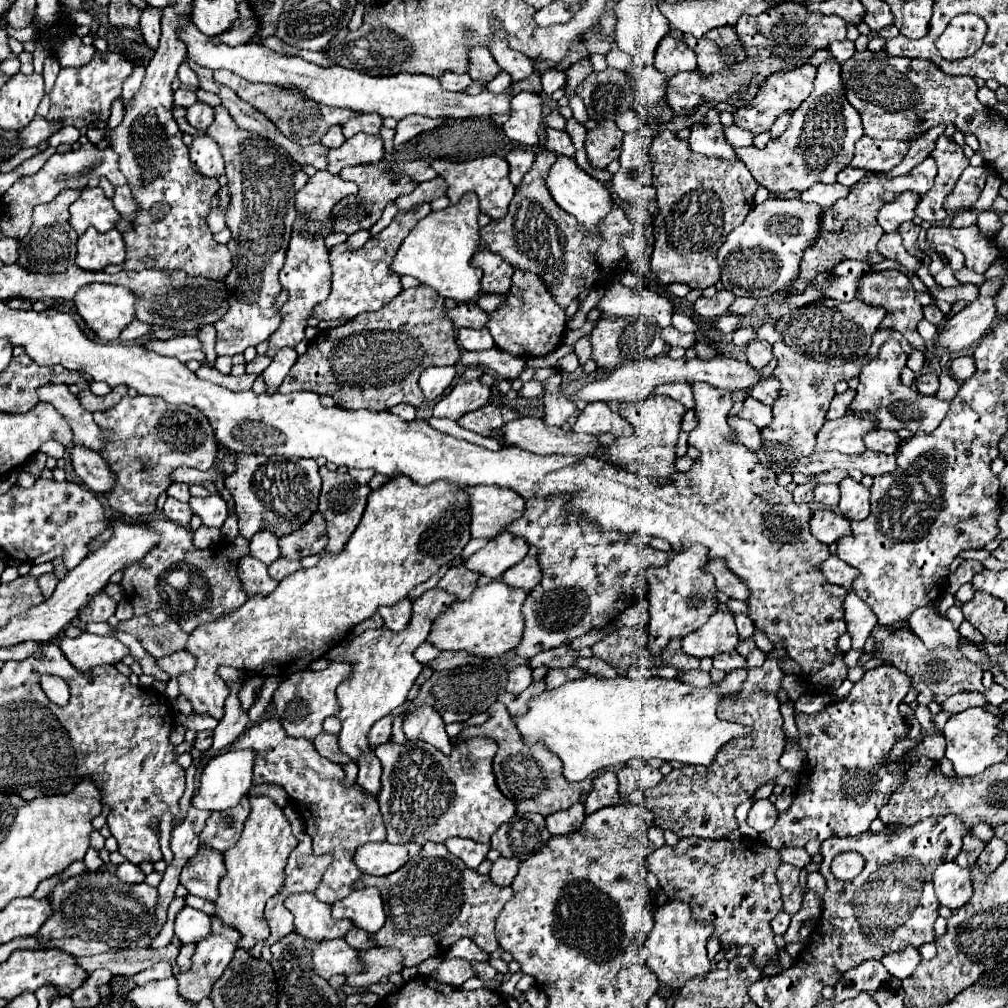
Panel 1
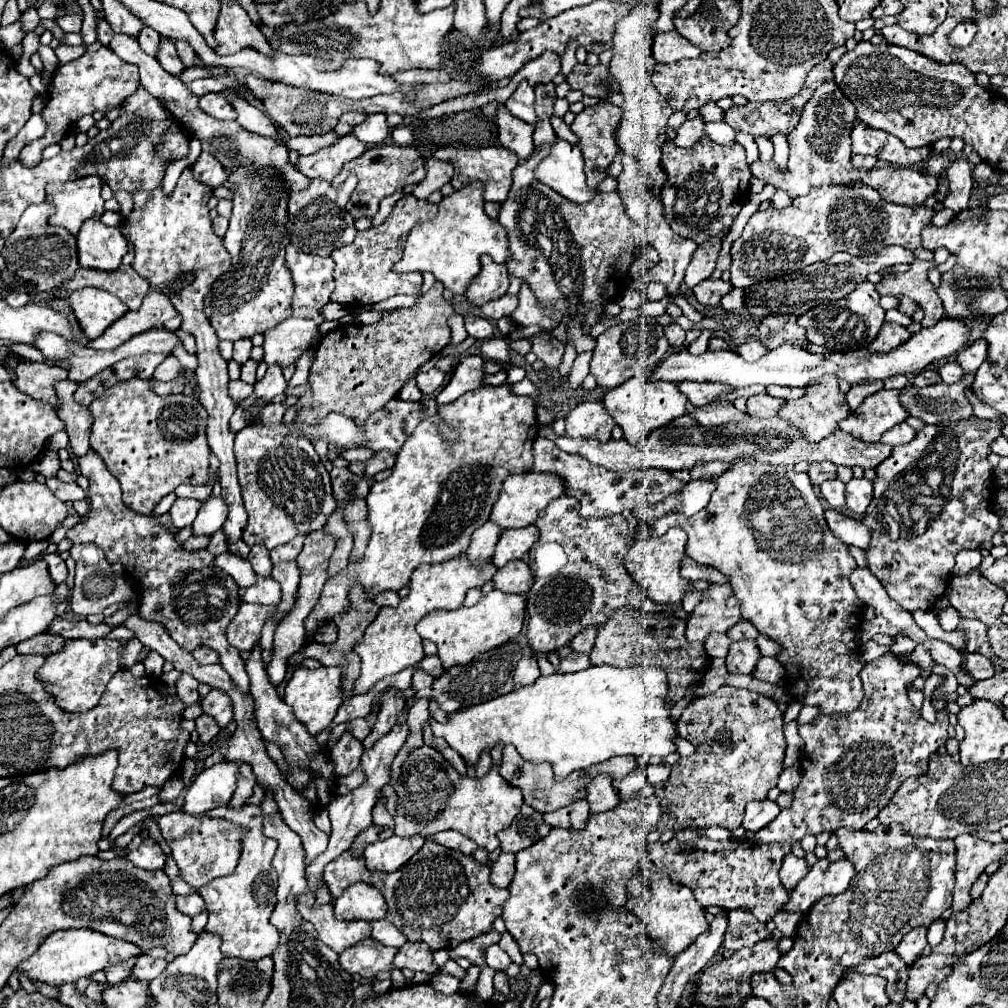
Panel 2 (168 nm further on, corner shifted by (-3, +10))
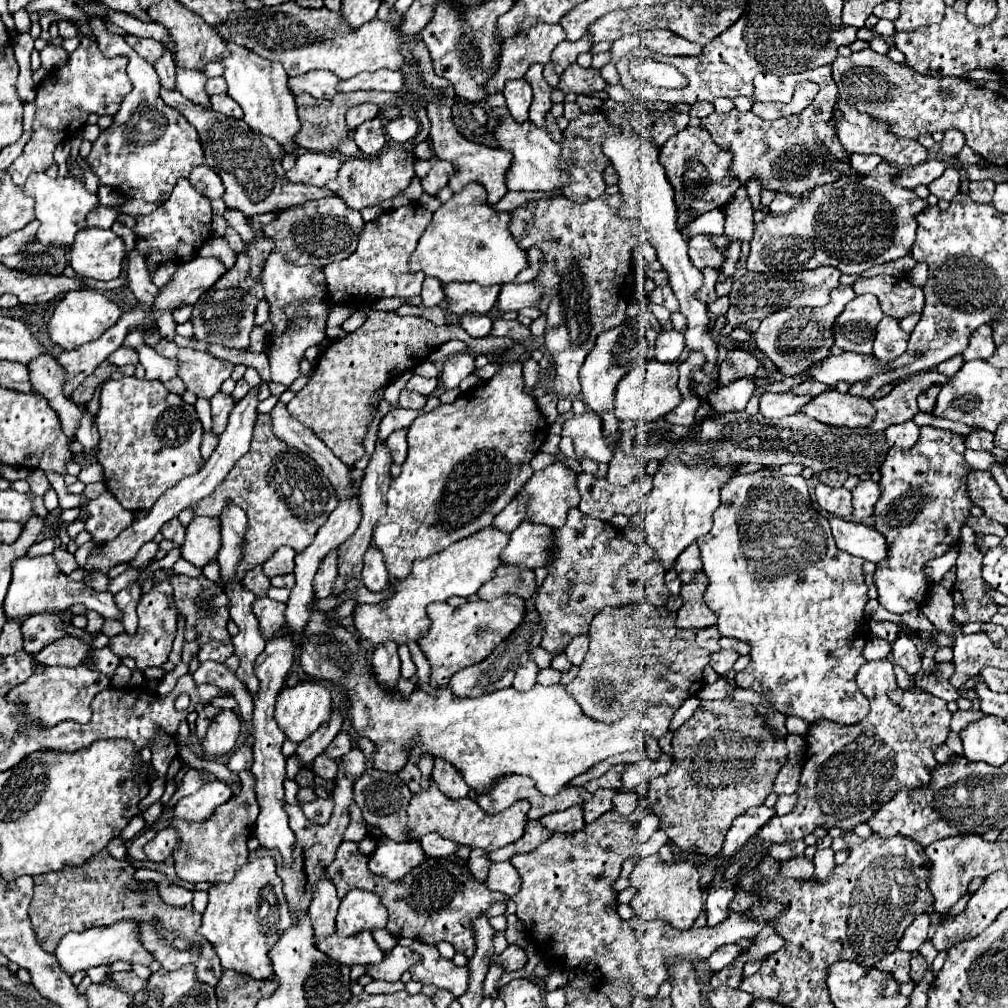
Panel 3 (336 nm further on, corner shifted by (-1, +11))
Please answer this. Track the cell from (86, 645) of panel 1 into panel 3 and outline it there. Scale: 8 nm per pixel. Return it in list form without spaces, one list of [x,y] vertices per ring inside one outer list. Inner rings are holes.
[[[87,657],[87,661],[83,661],[83,665],[79,665],[79,667],[43,665],[43,673],[35,673],[25,683],[13,687],[7,693],[7,699],[25,703],[27,721],[41,721],[47,727],[53,727],[67,719],[87,723],[87,721],[91,721],[89,707],[91,707],[93,697],[111,683],[111,677],[91,669],[91,661],[93,661],[93,657]]]

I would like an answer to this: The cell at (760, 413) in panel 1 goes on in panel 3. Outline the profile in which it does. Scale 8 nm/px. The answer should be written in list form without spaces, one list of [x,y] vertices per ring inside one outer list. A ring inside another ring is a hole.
[[[767,393],[767,395],[761,395],[761,415],[767,417],[767,419],[779,419],[779,417],[785,417],[785,415],[791,415],[791,413],[799,413],[799,409],[811,401],[811,397],[795,397],[795,395],[789,395],[789,393],[779,393],[779,395],[773,395],[773,393]]]

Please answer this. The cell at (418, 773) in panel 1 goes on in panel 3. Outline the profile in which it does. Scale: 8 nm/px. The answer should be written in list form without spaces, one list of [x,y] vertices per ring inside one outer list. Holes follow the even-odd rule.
[[[429,779],[429,789],[421,789],[419,793],[413,793],[409,807],[407,807],[407,835],[411,839],[419,839],[425,833],[439,833],[443,837],[449,837],[453,841],[459,841],[461,845],[469,845],[469,847],[479,847],[485,851],[495,851],[499,847],[505,847],[513,841],[517,841],[523,835],[523,827],[527,823],[527,811],[529,805],[527,801],[517,801],[515,805],[511,805],[511,809],[503,809],[503,813],[497,815],[487,815],[483,813],[483,809],[479,809],[477,801],[473,801],[471,797],[465,799],[449,799],[437,785],[433,779]]]

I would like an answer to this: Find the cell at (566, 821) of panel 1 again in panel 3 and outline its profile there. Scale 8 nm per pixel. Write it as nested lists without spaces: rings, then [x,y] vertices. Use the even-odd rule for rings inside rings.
[[[573,805],[571,809],[549,813],[549,815],[541,817],[541,823],[549,831],[553,831],[553,833],[573,833],[573,831],[579,831],[579,829],[585,827],[583,807],[581,805]]]

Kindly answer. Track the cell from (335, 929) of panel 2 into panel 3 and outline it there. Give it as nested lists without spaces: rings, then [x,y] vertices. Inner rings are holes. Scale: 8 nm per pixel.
[[[369,931],[357,933],[355,937],[339,937],[337,933],[331,933],[325,939],[317,941],[317,949],[349,967],[379,963],[383,959],[383,951],[377,947]]]

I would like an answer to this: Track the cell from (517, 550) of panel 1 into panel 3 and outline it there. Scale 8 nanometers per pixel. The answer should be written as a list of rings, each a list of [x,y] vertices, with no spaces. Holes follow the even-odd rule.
[[[523,521],[509,537],[507,547],[501,553],[501,563],[515,567],[545,567],[549,565],[551,529],[545,525],[533,525]]]

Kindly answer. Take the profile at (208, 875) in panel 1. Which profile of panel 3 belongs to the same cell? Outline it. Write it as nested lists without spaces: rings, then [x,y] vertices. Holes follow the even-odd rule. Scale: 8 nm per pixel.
[[[249,771],[239,773],[243,791],[239,797],[231,797],[231,801],[219,805],[207,821],[183,821],[183,819],[169,819],[169,827],[175,827],[179,833],[179,845],[173,853],[175,859],[175,873],[183,881],[231,881],[235,871],[247,861],[249,849],[247,841],[253,837],[255,819],[259,815],[259,805],[253,791],[253,775]]]

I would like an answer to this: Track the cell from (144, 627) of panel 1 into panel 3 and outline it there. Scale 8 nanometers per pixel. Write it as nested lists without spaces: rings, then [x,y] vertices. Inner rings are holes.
[[[35,613],[27,617],[21,623],[21,633],[23,633],[23,649],[31,655],[41,651],[45,645],[59,641],[61,637],[67,637],[69,633],[65,631],[67,621],[59,617],[57,613]]]

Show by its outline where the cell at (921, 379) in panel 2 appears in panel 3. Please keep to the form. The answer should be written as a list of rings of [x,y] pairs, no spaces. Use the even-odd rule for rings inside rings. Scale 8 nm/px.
[[[931,385],[931,389],[925,389],[921,395],[919,395],[919,409],[925,411],[925,413],[931,413],[931,409],[935,407],[935,399],[937,399],[937,393],[939,393],[939,385]]]

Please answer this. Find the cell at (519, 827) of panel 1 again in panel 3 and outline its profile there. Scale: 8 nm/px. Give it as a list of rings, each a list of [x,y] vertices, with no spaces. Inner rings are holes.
[[[527,821],[525,825],[525,833],[517,843],[511,843],[507,847],[501,847],[497,851],[489,853],[491,861],[505,861],[505,855],[515,855],[515,853],[529,853],[535,847],[539,847],[543,841],[547,841],[551,837],[551,831],[545,829],[539,821]]]

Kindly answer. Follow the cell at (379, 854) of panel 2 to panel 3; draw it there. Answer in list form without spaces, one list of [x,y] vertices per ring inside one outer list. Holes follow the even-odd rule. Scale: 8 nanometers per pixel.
[[[383,841],[377,845],[375,853],[369,857],[369,869],[375,875],[387,877],[391,881],[401,879],[413,867],[425,859],[419,841]]]

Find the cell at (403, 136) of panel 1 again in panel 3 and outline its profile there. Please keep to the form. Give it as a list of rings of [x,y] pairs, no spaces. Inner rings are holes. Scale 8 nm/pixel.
[[[587,35],[581,37],[577,43],[569,43],[569,41],[559,43],[559,45],[553,49],[553,53],[551,53],[551,63],[553,63],[555,73],[561,75],[561,73],[565,71],[565,67],[567,67],[569,63],[575,63],[577,55],[589,51],[591,45],[593,45],[593,43],[587,39]]]

